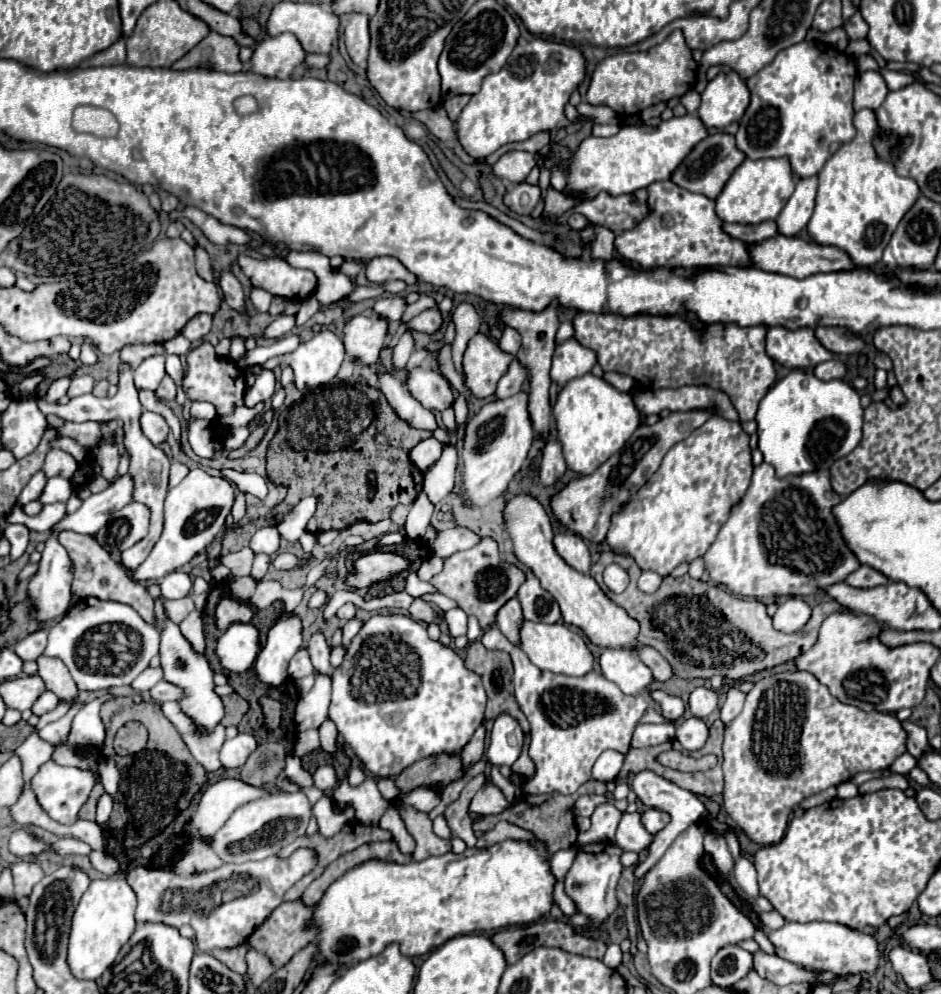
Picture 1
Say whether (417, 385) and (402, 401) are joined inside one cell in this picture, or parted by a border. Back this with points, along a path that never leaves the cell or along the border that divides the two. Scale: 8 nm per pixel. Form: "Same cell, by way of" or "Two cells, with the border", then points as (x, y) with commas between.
Two cells, with the border (403, 384), (404, 388), (416, 400), (419, 400), (424, 408), (428, 408), (428, 410), (436, 412), (438, 415)

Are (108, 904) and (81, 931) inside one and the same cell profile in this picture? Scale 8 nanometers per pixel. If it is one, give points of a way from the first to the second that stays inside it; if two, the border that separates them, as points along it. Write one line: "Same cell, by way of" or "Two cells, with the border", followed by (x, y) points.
Same cell, by way of (93, 915)

